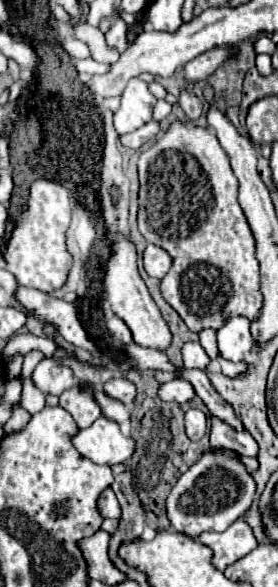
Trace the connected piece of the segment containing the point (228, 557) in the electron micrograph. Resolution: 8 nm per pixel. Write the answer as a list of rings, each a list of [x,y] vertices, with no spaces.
[[[237,519],[223,533],[205,531],[199,535],[199,541],[213,549],[215,553],[213,565],[217,565],[217,569],[221,571],[225,571],[235,561],[243,559],[247,553],[251,553],[259,545],[259,541],[253,535],[253,529],[247,525],[245,519]]]

